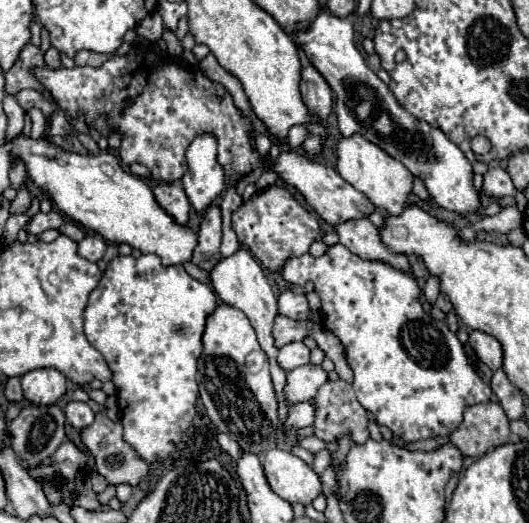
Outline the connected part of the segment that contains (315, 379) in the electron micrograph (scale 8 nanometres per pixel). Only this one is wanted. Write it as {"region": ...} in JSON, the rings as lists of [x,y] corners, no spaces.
{"region":[[[301,365],[287,373],[287,383],[283,389],[285,401],[291,405],[311,401],[325,381],[327,373],[321,369],[321,365]]]}

